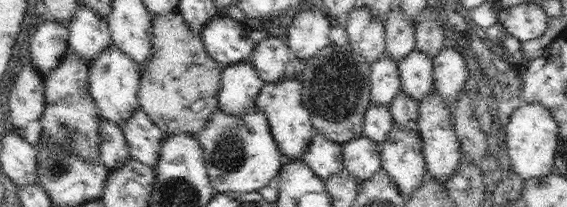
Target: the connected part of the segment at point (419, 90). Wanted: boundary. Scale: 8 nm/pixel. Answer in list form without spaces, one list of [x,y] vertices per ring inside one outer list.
[[[413,50],[397,62],[401,91],[417,102],[434,88],[433,61],[425,53]]]

